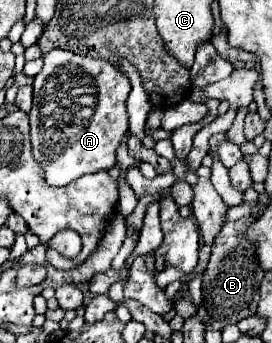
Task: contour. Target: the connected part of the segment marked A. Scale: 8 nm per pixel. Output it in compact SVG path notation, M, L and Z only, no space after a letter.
M56 49L42 57L44 67L34 77L34 105L30 117L32 155L44 167L44 179L50 187L66 187L82 175L110 171L116 165L116 149L128 133L126 99L130 93L128 77L108 61L82 57L72 51Z

